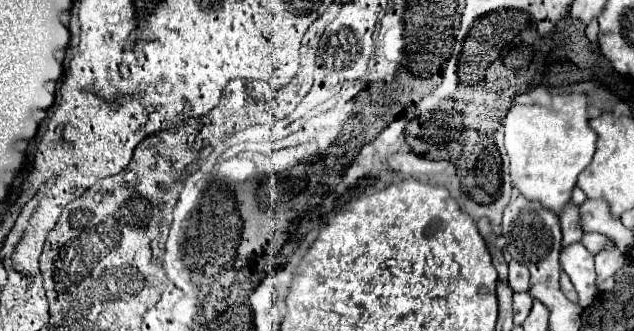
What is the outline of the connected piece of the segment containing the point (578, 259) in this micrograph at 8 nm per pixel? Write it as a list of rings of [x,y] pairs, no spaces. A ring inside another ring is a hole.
[[[572,243],[562,247],[560,251],[560,265],[568,273],[570,281],[578,291],[580,307],[586,309],[592,305],[596,297],[596,271],[594,271],[594,255],[586,251],[582,243]]]

